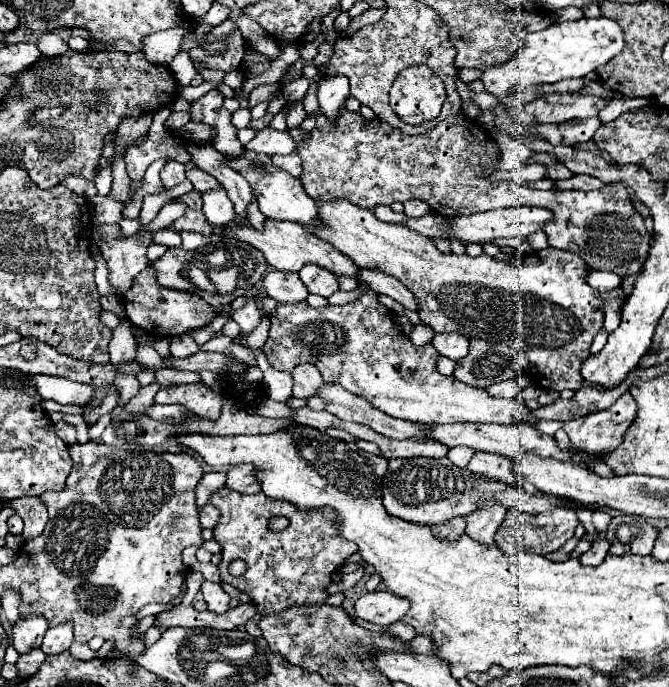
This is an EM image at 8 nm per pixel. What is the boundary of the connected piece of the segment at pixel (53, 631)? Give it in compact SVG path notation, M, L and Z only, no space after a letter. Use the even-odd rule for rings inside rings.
M60 623L56 627L50 627L44 635L44 643L42 643L42 651L46 655L56 655L62 653L70 647L70 643L74 641L72 637L72 623Z

